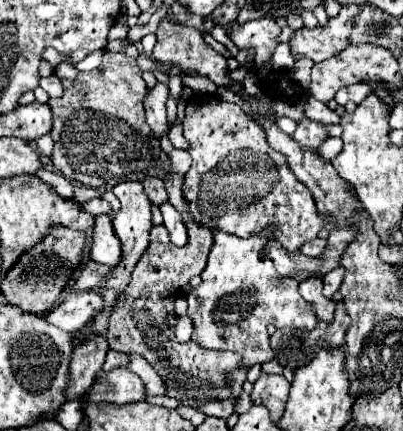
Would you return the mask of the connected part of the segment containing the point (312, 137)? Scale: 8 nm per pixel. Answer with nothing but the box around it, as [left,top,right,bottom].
[292,119,328,149]

